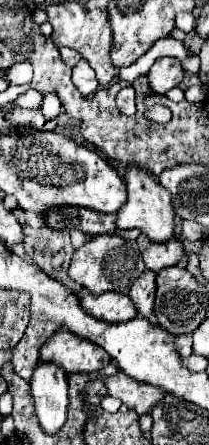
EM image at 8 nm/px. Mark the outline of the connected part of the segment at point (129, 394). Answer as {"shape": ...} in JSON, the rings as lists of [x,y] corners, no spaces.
{"shape":[[[122,370],[106,378],[106,388],[110,396],[120,398],[126,406],[136,410],[138,414],[146,414],[152,410],[152,406],[164,396],[164,390],[160,386],[150,386],[146,382],[138,382],[130,376],[126,376]]]}

